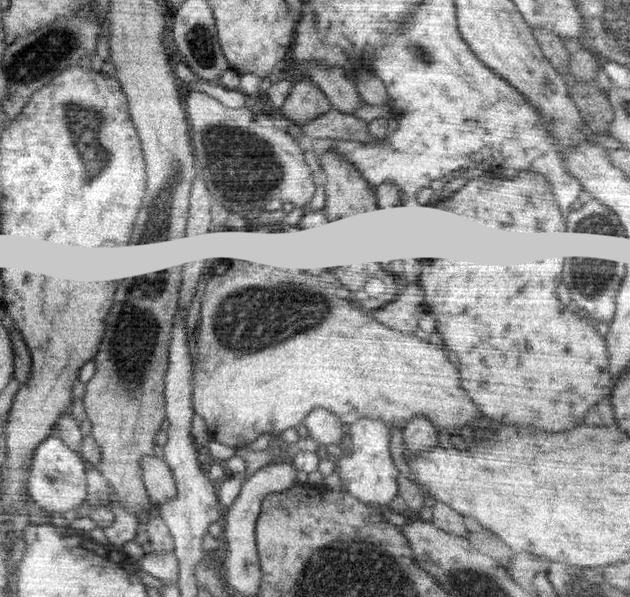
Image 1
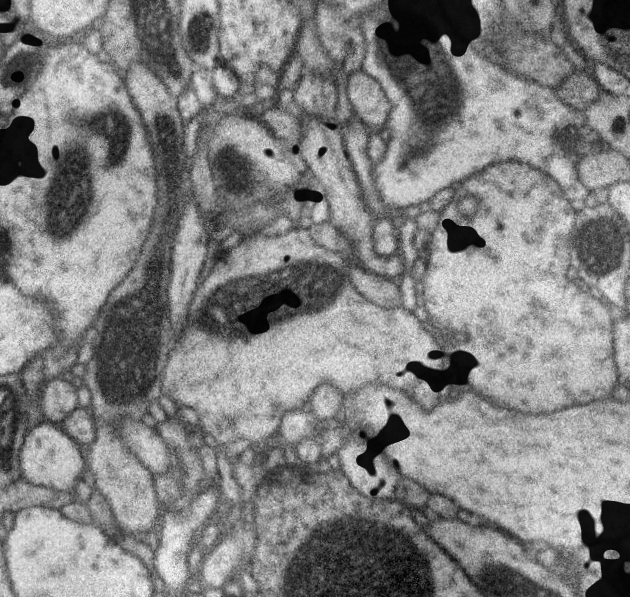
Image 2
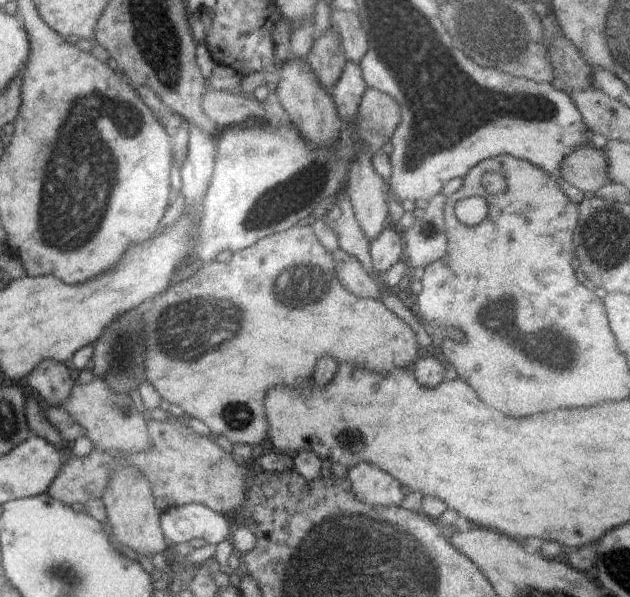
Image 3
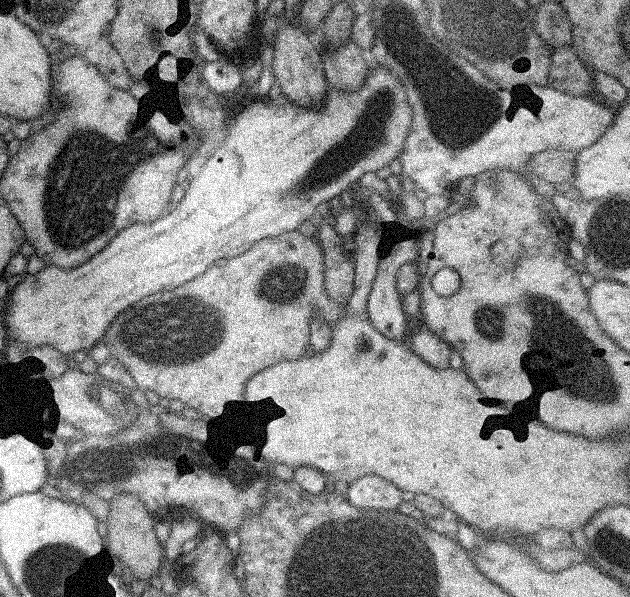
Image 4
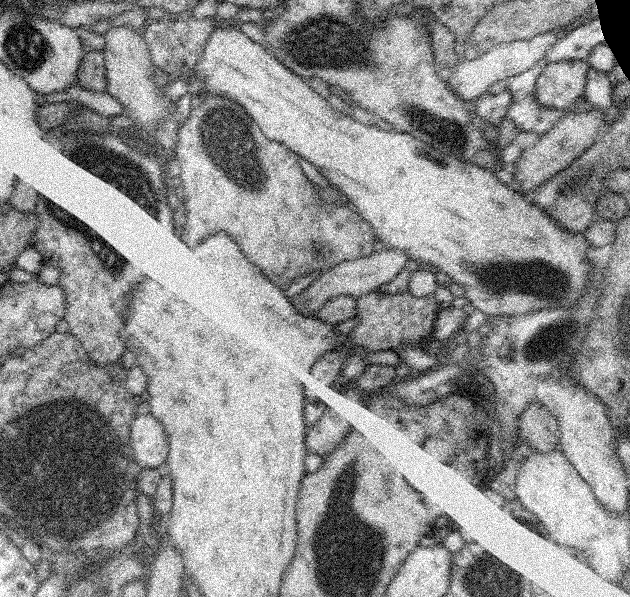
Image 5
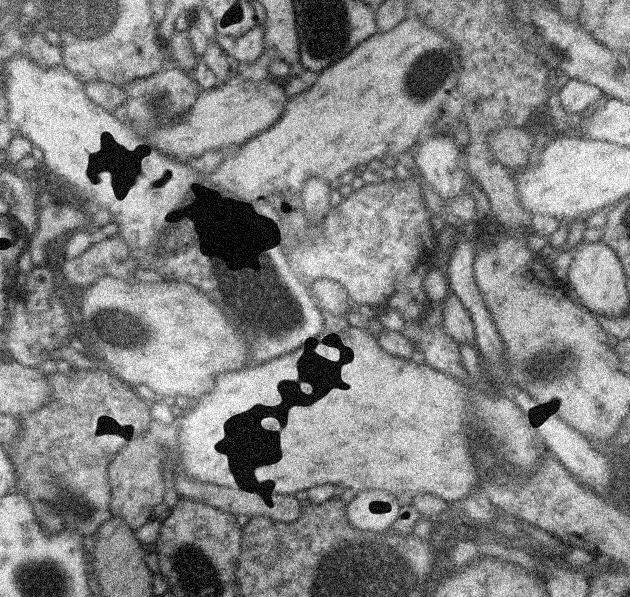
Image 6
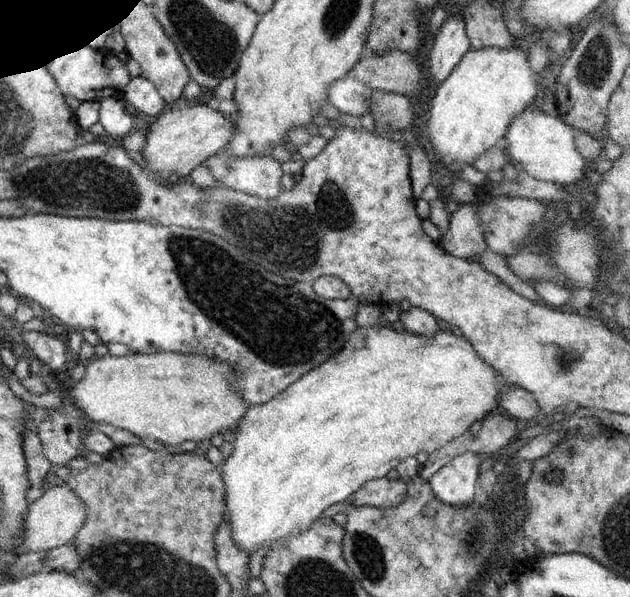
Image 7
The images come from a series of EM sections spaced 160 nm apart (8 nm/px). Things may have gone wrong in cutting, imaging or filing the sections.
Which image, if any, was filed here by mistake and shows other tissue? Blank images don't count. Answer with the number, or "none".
none

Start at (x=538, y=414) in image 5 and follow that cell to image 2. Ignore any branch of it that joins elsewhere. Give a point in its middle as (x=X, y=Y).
(x=604, y=168)

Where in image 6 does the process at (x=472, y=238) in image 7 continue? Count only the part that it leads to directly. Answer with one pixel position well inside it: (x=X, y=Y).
(x=457, y=323)

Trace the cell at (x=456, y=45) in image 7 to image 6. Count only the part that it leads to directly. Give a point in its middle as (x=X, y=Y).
(x=576, y=97)

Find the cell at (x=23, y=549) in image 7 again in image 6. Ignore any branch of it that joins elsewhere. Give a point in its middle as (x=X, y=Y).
(x=11, y=389)

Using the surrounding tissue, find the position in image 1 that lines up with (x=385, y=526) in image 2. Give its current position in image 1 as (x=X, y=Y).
(x=384, y=539)

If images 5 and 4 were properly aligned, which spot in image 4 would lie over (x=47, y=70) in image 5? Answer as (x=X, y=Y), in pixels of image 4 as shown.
(x=9, y=471)

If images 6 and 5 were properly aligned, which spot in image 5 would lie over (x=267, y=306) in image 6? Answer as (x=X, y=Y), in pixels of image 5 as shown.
(x=301, y=242)

